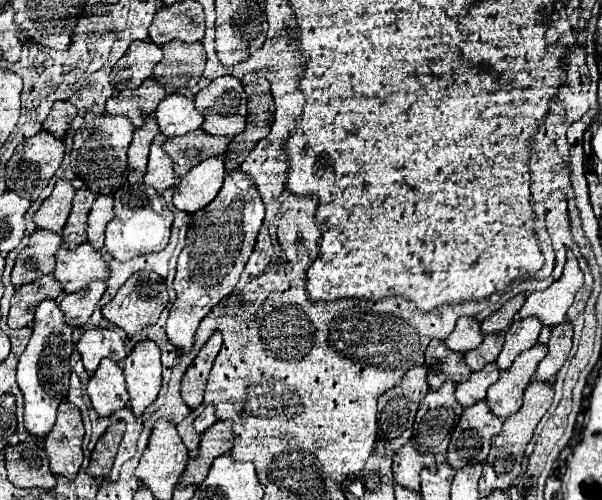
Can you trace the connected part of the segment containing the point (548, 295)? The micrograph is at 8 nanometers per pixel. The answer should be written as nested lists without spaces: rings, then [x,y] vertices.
[[[567,255],[567,263],[563,275],[557,283],[547,287],[545,291],[535,291],[527,295],[525,305],[521,307],[519,315],[537,317],[545,327],[555,327],[565,321],[565,313],[573,303],[575,293],[583,287],[583,273],[577,265],[575,255]]]

